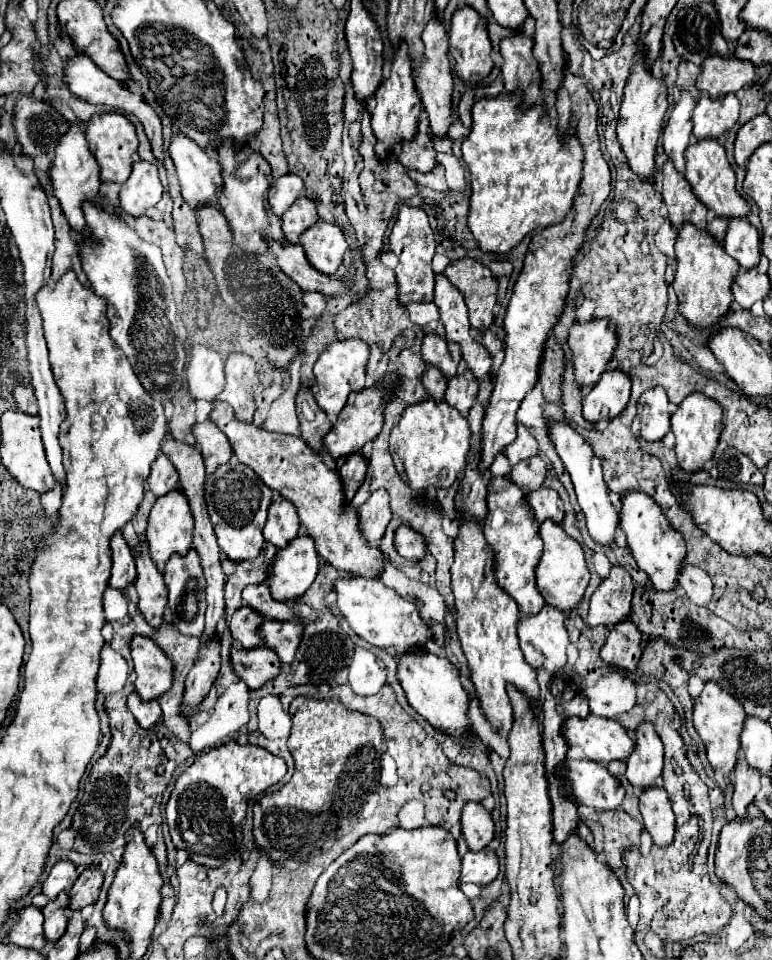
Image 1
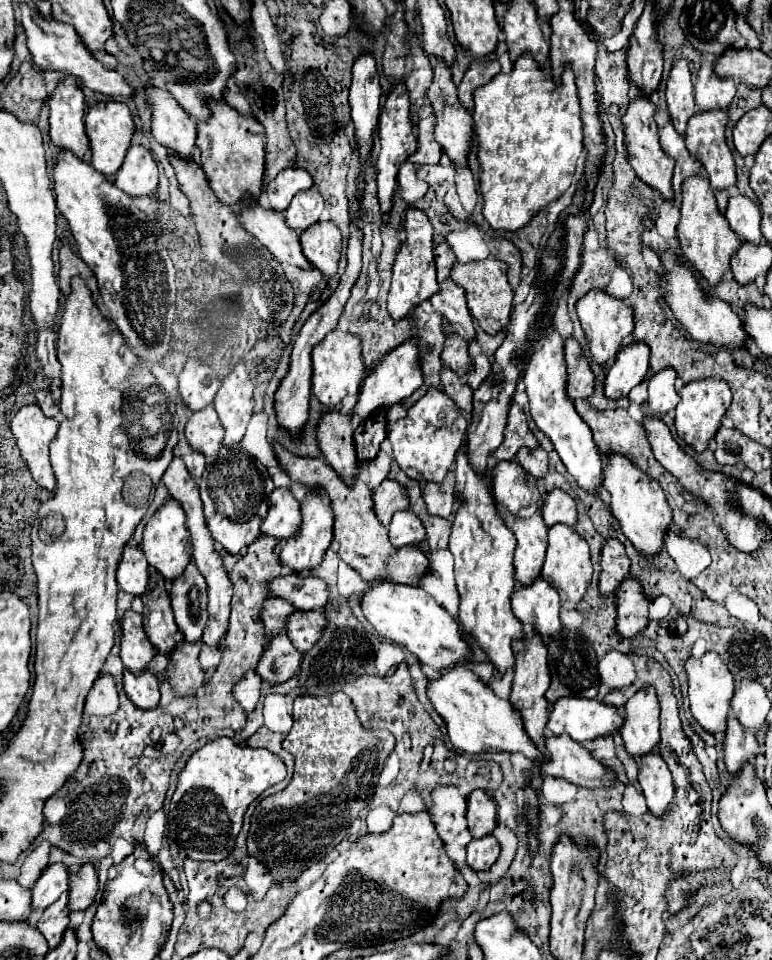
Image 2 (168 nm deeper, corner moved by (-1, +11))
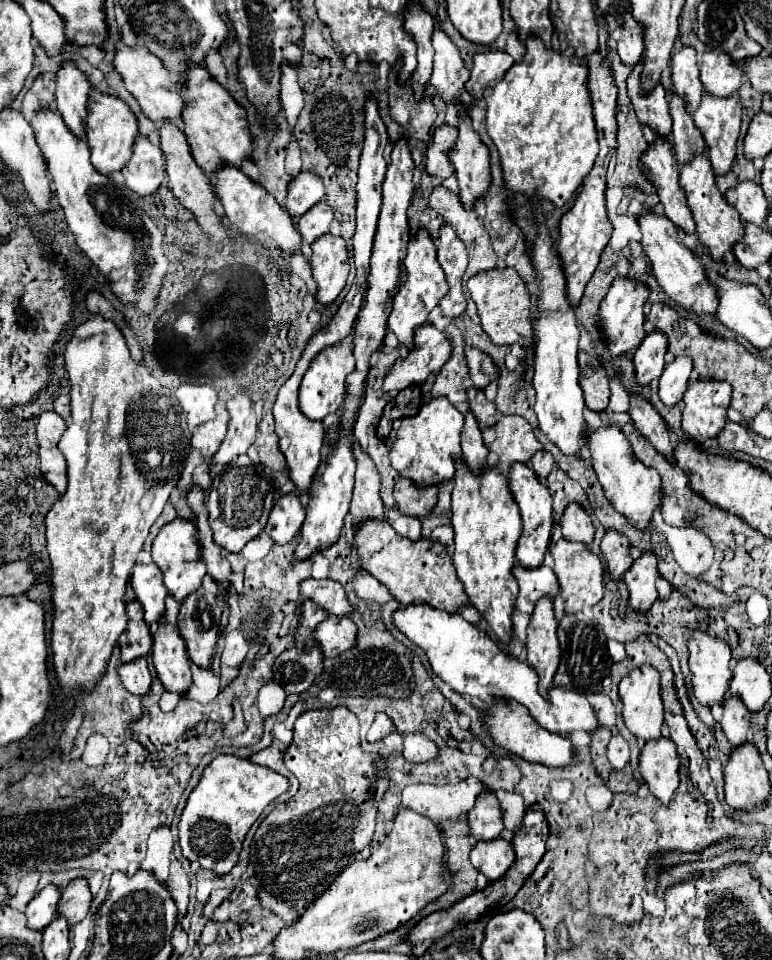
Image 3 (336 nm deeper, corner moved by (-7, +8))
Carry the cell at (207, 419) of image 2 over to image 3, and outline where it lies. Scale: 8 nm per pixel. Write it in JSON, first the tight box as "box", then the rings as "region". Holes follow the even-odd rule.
{"box":[191,403,229,461],"region":[[[217,403],[215,405],[215,419],[211,419],[209,423],[203,423],[199,425],[195,431],[193,431],[193,439],[191,439],[191,445],[209,461],[215,451],[219,449],[219,445],[223,443],[225,439],[225,433],[227,433],[227,423],[229,423],[229,413],[225,409],[225,403]]]}

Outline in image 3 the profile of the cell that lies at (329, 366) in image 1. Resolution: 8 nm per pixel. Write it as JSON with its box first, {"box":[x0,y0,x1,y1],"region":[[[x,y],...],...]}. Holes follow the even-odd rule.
{"box":[299,345,355,421],"region":[[[331,345],[323,351],[319,351],[311,363],[307,373],[301,379],[299,387],[299,409],[305,417],[323,421],[329,413],[335,413],[345,399],[345,389],[347,389],[347,375],[355,369],[355,357],[351,355],[351,345]]]}

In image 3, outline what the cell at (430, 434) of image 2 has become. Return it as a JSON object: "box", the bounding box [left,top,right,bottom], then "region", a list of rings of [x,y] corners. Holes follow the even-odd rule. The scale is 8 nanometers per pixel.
{"box":[389,397,463,487],"region":[[[443,397],[431,399],[425,403],[417,415],[401,419],[399,429],[395,433],[395,441],[389,451],[389,459],[393,469],[411,479],[417,487],[439,485],[443,479],[451,479],[455,473],[455,463],[451,455],[461,455],[459,433],[463,427],[463,415]]]}

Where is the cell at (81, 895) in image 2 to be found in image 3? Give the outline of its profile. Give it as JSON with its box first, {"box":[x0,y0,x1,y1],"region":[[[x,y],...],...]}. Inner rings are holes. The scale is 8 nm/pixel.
{"box":[57,879,93,925],"region":[[[73,879],[61,893],[61,899],[57,903],[57,915],[65,917],[69,925],[77,925],[87,917],[91,899],[93,895],[89,891],[87,879]]]}

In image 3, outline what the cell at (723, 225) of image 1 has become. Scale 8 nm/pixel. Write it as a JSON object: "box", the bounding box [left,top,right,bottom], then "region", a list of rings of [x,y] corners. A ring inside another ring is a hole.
{"box":[715,171,737,193],"region":[[[729,171],[725,175],[715,175],[715,179],[717,179],[717,187],[721,193],[725,193],[733,183],[737,183],[737,175],[733,171]]]}

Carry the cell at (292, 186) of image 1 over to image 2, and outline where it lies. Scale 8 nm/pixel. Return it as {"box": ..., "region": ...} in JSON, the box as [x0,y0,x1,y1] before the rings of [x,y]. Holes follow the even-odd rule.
{"box":[267,168,313,212],"region":[[[285,168],[267,184],[269,202],[273,210],[281,212],[289,206],[291,198],[299,190],[307,190],[311,186],[313,186],[313,178],[309,176],[309,172],[305,172],[303,168]]]}

